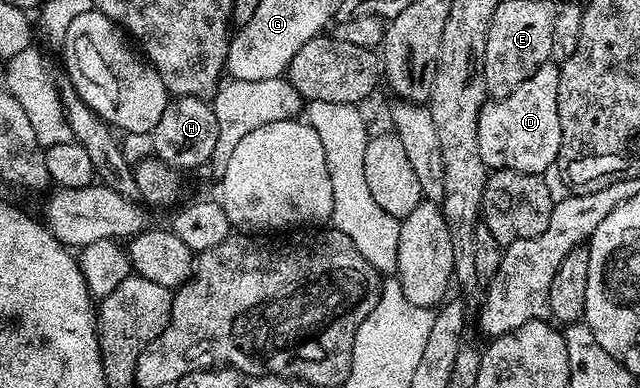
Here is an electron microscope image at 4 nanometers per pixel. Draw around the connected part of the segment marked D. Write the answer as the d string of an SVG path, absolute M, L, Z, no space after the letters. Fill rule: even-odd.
M547 64L536 68L534 75L520 88L516 88L508 96L487 101L478 117L478 139L480 140L480 156L484 164L491 170L519 170L525 174L542 174L551 169L559 161L558 153L562 147L560 132L560 112L556 104L556 92L560 84L559 67Z

